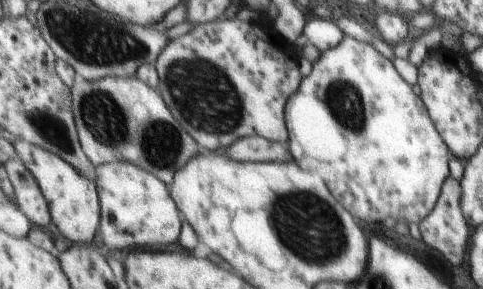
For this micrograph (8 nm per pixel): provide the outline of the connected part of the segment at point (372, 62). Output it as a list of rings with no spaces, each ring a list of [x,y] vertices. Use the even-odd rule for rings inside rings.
[[[344,35],[336,46],[321,51],[318,60],[312,63],[310,74],[301,80],[298,90],[289,96],[285,112],[289,129],[288,145],[294,160],[298,160],[298,164],[306,162],[308,170],[316,170],[322,176],[322,180],[326,184],[330,184],[330,188],[334,188],[334,196],[338,196],[338,200],[342,200],[342,204],[346,204],[346,208],[350,208],[350,212],[354,212],[354,216],[358,216],[358,220],[380,222],[380,220],[391,216],[404,218],[407,224],[410,222],[419,224],[436,206],[441,188],[448,176],[448,162],[450,162],[448,145],[444,144],[442,137],[438,134],[421,97],[415,94],[412,86],[394,70],[392,62],[386,60],[371,44]]]

